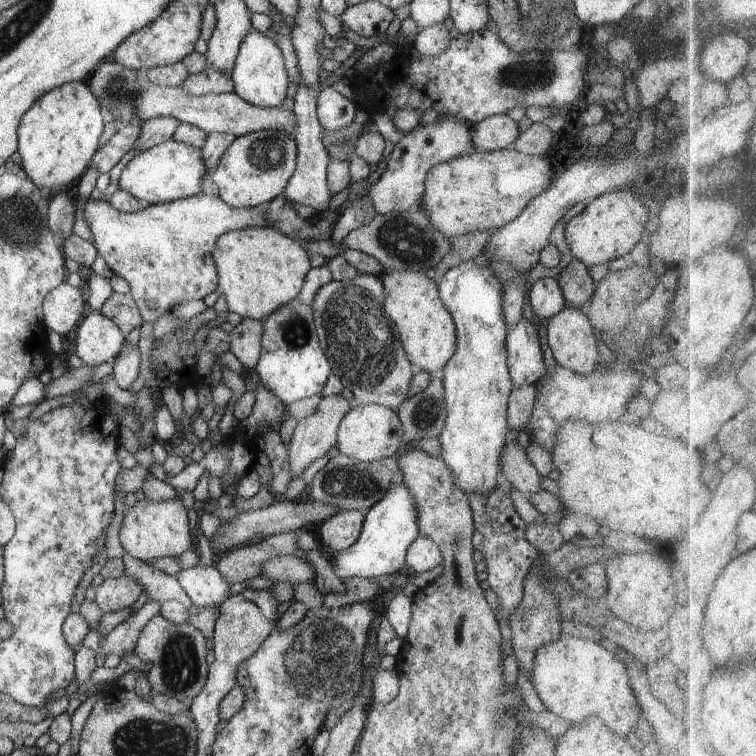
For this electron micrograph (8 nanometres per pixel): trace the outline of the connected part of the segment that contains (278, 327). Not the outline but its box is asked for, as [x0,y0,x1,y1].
[252,262,332,405]

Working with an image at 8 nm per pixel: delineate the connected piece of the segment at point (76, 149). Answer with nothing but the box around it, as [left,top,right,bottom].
[17,81,107,188]

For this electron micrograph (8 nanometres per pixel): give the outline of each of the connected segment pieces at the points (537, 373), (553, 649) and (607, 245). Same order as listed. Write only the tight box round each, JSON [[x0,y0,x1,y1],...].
[[505,318,548,387],[531,634,640,734],[565,188,649,268]]

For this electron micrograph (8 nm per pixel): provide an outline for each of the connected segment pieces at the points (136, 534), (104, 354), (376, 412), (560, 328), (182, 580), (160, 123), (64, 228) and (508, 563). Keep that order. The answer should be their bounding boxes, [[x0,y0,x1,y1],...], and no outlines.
[[119,498,196,562],[74,311,127,367],[335,403,404,462],[546,305,599,376],[175,565,230,607],[134,117,180,154],[47,192,75,246],[468,482,540,620]]

